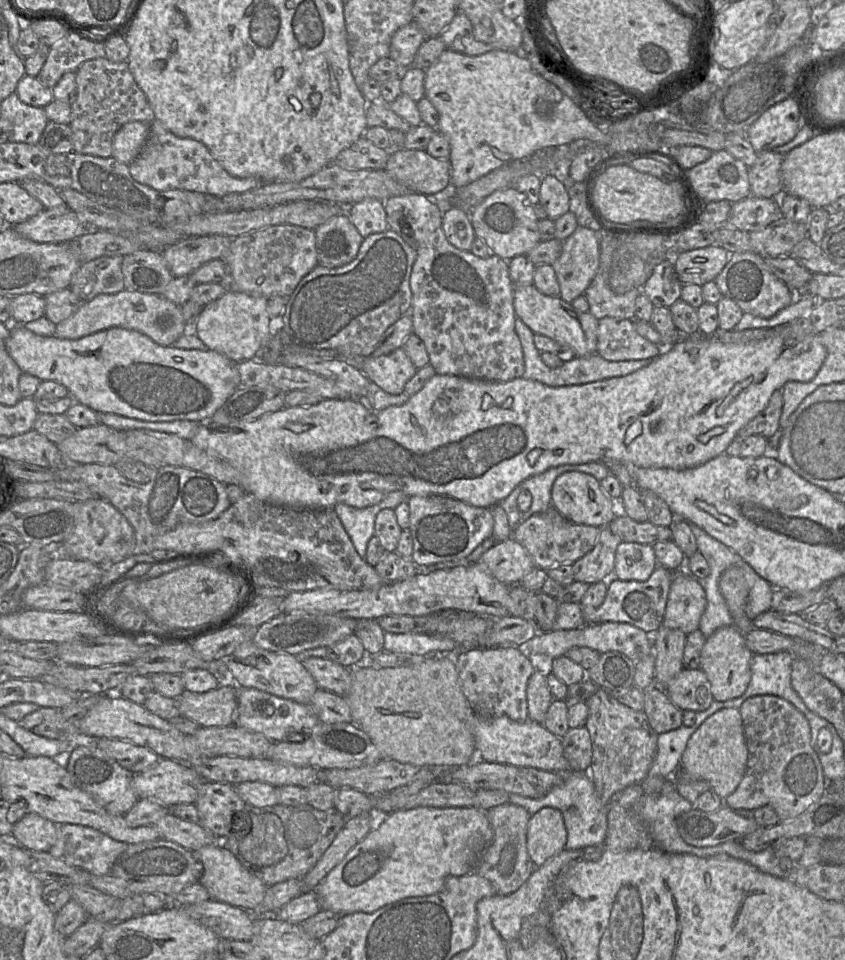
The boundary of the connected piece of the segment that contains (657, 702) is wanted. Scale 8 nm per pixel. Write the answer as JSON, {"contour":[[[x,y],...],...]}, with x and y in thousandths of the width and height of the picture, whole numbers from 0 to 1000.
{"contour":[[[779,714],[762,719],[762,742],[770,757],[779,765],[799,760],[808,755],[808,741]]]}

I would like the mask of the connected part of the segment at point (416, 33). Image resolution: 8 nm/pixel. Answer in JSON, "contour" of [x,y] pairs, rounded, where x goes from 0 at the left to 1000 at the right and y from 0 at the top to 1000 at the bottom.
{"contour":[[[488,22],[466,34],[459,59],[476,70],[483,71],[489,65],[496,49],[504,41],[501,32]]]}

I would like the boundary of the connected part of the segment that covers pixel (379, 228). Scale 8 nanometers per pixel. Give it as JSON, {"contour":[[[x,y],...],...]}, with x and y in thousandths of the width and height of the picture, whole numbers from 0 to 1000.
{"contour":[[[433,206],[409,216],[409,221],[430,248],[460,239],[454,209]]]}

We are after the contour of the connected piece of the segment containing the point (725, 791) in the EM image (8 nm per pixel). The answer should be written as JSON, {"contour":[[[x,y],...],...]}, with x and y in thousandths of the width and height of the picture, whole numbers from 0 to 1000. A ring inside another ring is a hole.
{"contour":[[[858,738],[839,746],[819,765],[807,785],[801,804],[796,807],[800,815],[802,809],[813,809],[817,813],[834,813],[841,822],[854,832],[860,831],[877,815],[884,797],[885,780],[879,761],[878,747],[875,739]]]}

